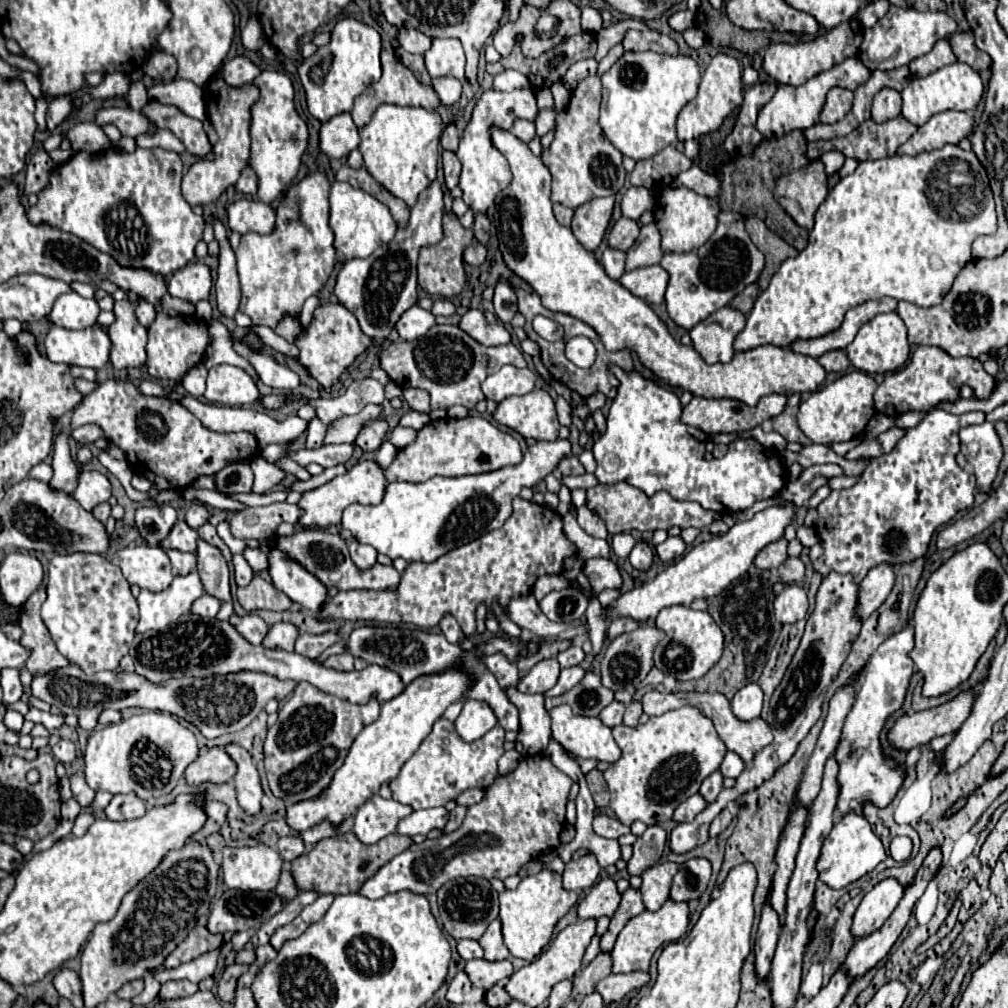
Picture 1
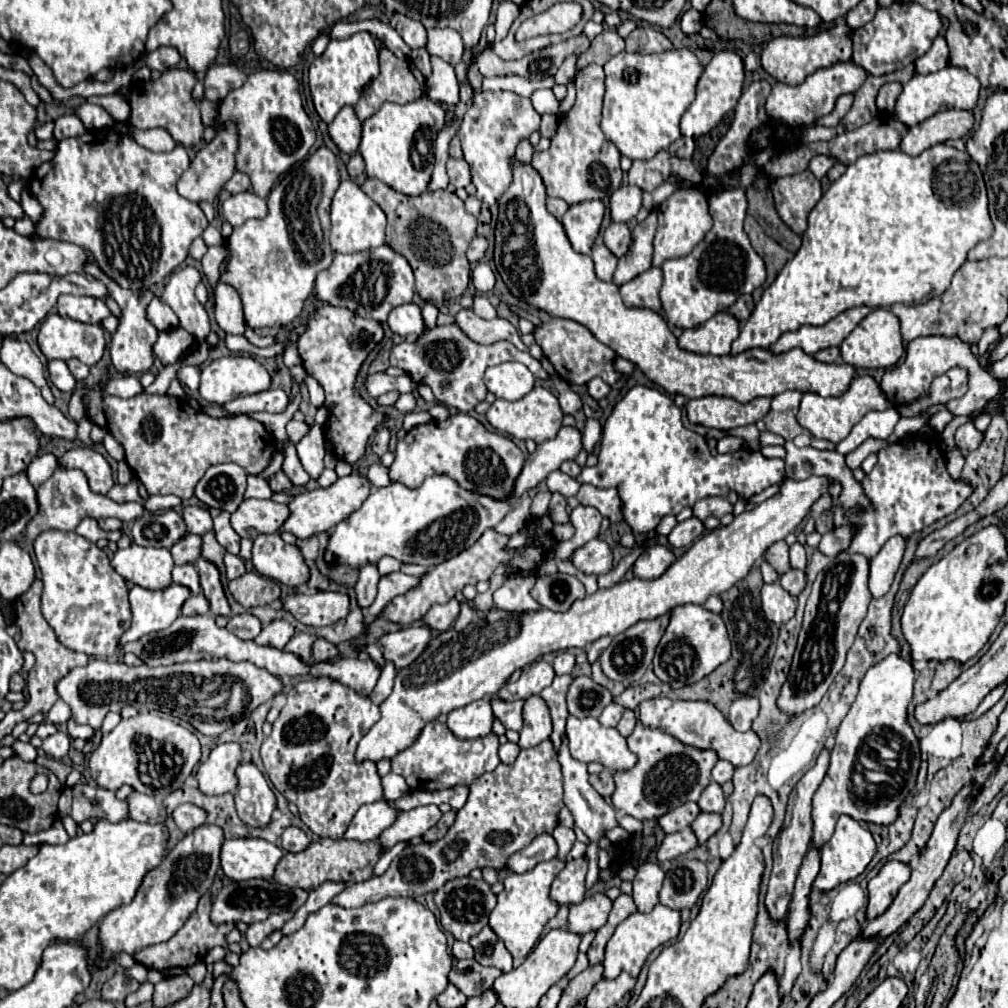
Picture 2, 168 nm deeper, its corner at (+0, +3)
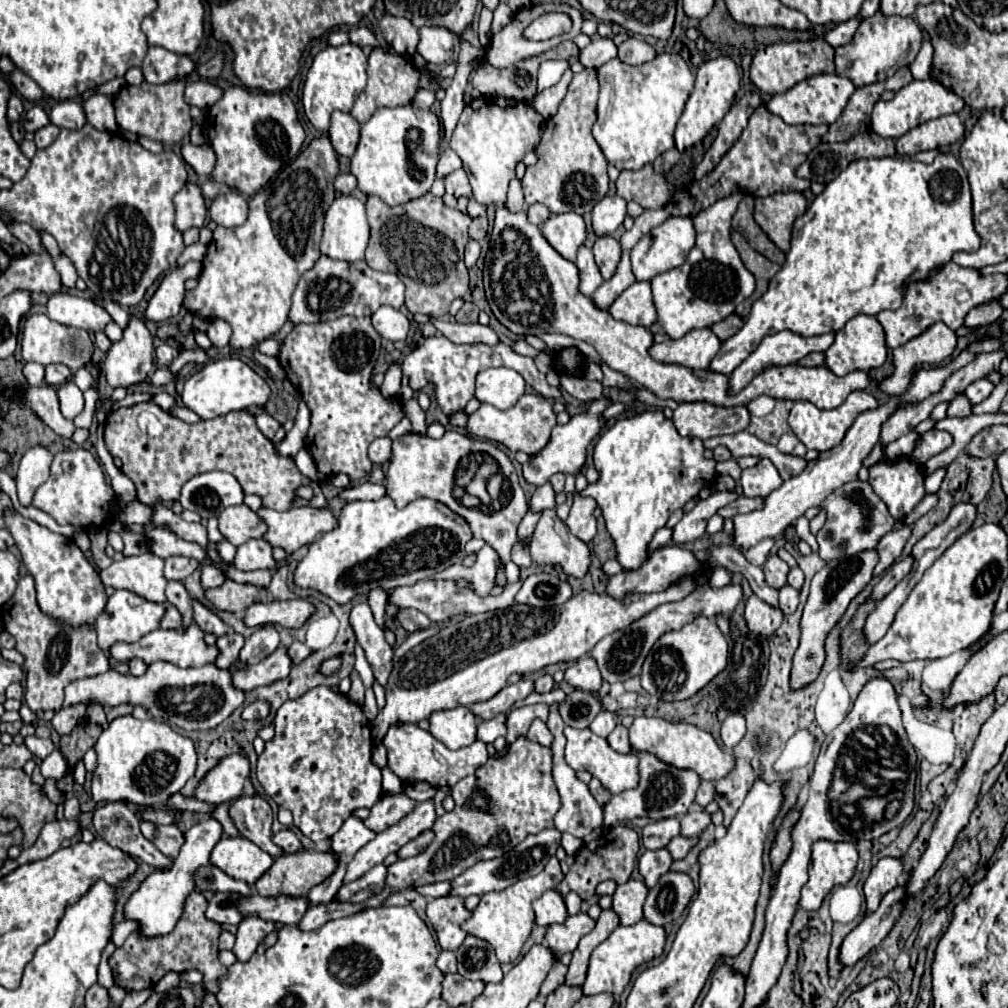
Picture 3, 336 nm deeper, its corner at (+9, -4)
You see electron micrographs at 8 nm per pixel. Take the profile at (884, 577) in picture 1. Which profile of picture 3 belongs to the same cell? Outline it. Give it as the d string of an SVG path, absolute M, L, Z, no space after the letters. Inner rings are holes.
M905 525L899 531L891 531L885 537L881 537L881 541L875 547L875 551L879 553L879 563L873 569L875 577L881 575L885 569L889 569L895 563L895 559L901 555L901 551L905 547L909 535L911 535L911 527Z

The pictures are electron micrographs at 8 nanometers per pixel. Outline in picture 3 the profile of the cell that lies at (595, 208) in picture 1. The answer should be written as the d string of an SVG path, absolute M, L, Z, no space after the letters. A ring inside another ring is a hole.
M565 213L565 215L551 215L545 225L541 227L549 245L569 261L575 261L577 249L587 239L587 227L581 215Z

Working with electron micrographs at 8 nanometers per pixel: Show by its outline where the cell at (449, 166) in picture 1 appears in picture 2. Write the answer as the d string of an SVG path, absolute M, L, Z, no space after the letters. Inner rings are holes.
M450 158L448 160L448 176L450 176L450 182L456 186L456 188L464 188L472 182L472 176L470 176L470 166L466 164L466 160L454 160Z

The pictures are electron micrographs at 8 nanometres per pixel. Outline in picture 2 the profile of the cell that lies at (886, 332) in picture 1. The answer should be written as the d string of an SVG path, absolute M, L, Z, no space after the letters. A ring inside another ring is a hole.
M888 308L872 310L840 344L842 360L856 368L892 368L902 354L904 354L904 342L900 336L900 322Z

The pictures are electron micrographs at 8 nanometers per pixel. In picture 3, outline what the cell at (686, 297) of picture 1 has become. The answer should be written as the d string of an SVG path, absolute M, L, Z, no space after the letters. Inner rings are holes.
M737 189L731 195L715 201L693 217L697 231L697 243L687 255L685 263L677 269L665 271L651 279L653 303L657 309L657 321L671 339L681 339L685 333L725 319L735 307L753 295L755 279L741 263L737 249L731 243L731 219L739 201L747 195L745 189Z

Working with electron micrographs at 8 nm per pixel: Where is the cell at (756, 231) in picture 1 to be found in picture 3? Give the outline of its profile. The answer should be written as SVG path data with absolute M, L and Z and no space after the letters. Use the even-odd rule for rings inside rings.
M733 231L731 233L731 239L733 245L737 247L737 251L739 251L745 267L747 267L747 269L755 275L755 279L757 279L757 289L755 289L755 295L753 295L753 299L757 299L757 297L761 297L761 295L767 291L769 279L777 273L779 265L773 263L773 261L769 261L769 259L765 259L761 253L753 251L741 233Z

